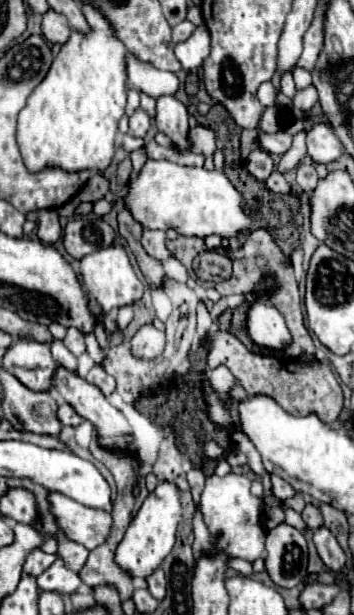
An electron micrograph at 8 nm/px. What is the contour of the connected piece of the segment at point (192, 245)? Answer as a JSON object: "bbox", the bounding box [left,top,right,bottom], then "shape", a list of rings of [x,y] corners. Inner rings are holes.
{"bbox":[167,235,205,273],"shape":[[[179,235],[177,239],[167,241],[167,249],[169,249],[171,255],[177,257],[177,259],[189,269],[189,273],[191,273],[191,271],[193,271],[193,269],[191,269],[191,261],[195,259],[197,253],[201,253],[201,251],[205,249],[205,245],[203,245],[203,239],[199,239],[199,237],[183,237],[183,235]]]}

